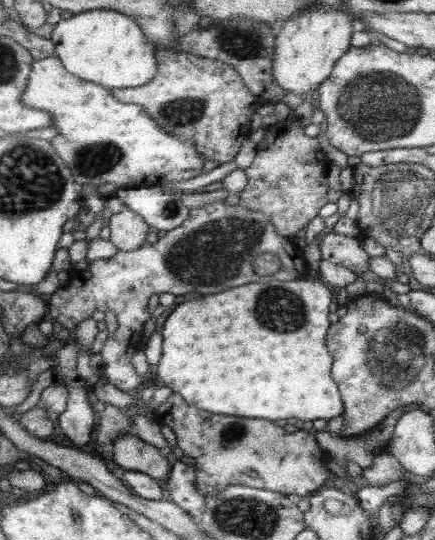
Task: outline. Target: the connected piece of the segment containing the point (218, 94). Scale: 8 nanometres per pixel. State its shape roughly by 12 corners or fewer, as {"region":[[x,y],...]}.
{"region":[[178,48],[114,88],[208,160],[232,161],[254,95],[232,66]]}

